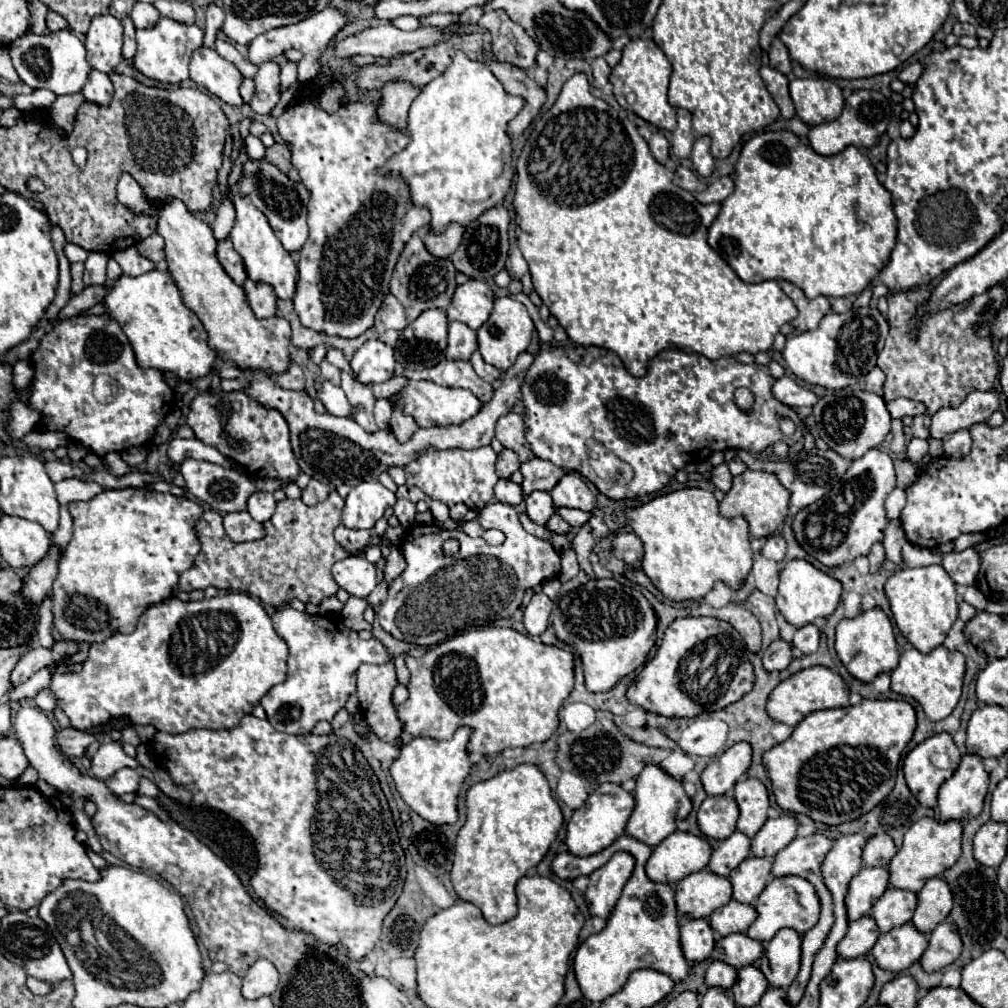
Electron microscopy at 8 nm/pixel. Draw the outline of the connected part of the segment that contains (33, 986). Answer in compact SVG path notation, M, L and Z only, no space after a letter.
M27 978L27 986L29 986L29 990L31 992L35 992L35 994L49 994L51 990L53 990L53 986L49 984L49 982L41 982L41 980L35 980L35 978Z

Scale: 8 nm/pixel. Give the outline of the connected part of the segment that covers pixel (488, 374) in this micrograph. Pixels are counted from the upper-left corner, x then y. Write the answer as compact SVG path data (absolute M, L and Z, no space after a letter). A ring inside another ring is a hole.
M475 352L475 354L471 356L471 364L473 364L473 368L475 368L477 376L479 376L479 378L483 378L485 382L489 382L489 384L491 384L493 380L501 378L501 370L497 370L495 366L491 366L491 364L483 362L483 358L481 358L481 354L479 354L479 352Z

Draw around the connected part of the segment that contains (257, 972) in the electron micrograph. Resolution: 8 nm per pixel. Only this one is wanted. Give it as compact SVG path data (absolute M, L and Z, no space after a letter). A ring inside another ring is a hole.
M257 960L243 978L243 996L249 1000L269 996L279 984L279 972L269 960Z

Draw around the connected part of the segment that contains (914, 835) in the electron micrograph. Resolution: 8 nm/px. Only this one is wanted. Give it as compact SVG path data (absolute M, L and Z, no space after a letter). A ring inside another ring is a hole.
M929 816L917 820L905 832L903 846L899 848L899 852L895 854L895 858L889 864L891 886L901 888L901 890L919 892L929 878L939 876L941 872L951 868L951 864L955 864L955 860L961 856L961 832L963 832L963 826L959 820L941 822L941 820L929 818Z

